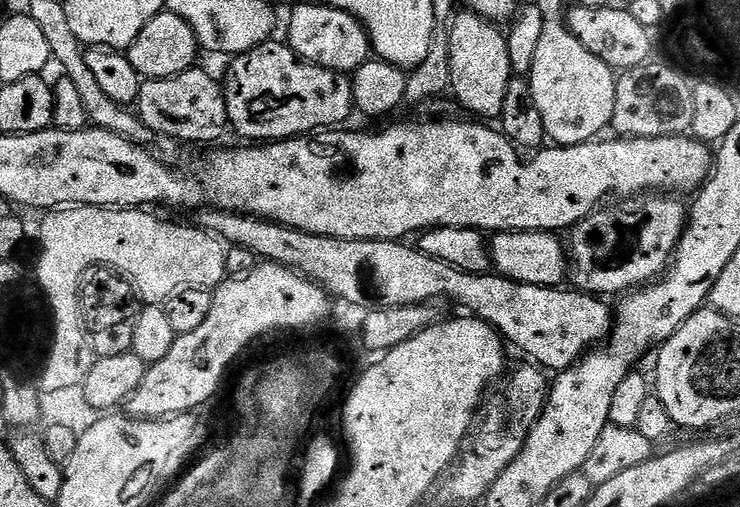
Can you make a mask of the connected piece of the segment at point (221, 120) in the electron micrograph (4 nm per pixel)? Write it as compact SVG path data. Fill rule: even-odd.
M197 66L177 76L144 80L134 108L140 121L157 137L188 144L212 144L229 131L226 98L219 79Z

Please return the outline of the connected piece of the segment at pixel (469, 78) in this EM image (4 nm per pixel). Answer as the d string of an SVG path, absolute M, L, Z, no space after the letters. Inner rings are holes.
M467 10L461 11L453 19L450 34L450 78L452 86L451 95L456 95L456 100L468 112L473 112L473 117L488 118L492 116L499 118L504 113L504 103L506 102L506 90L514 78L512 71L512 59L508 49L508 38L503 31L499 32L497 25L493 21L485 20L477 12Z

